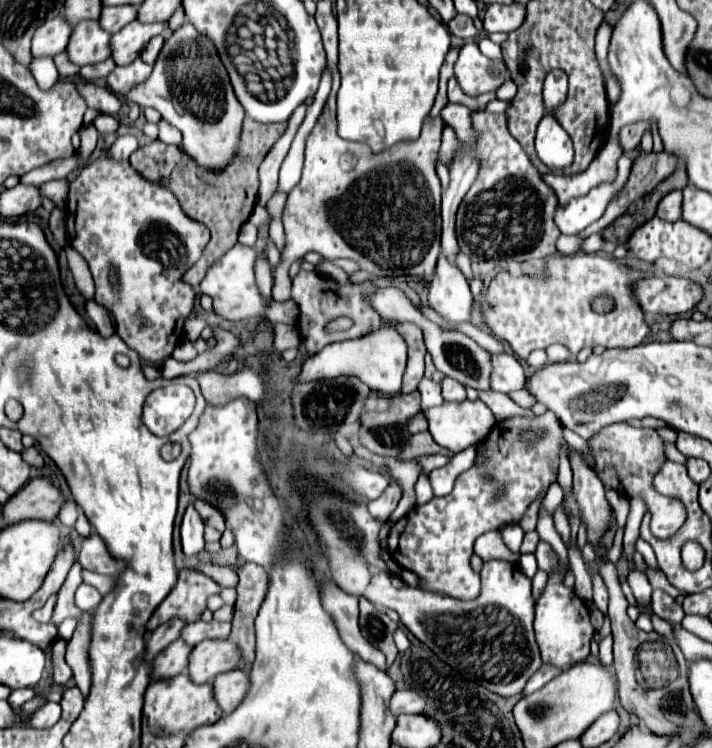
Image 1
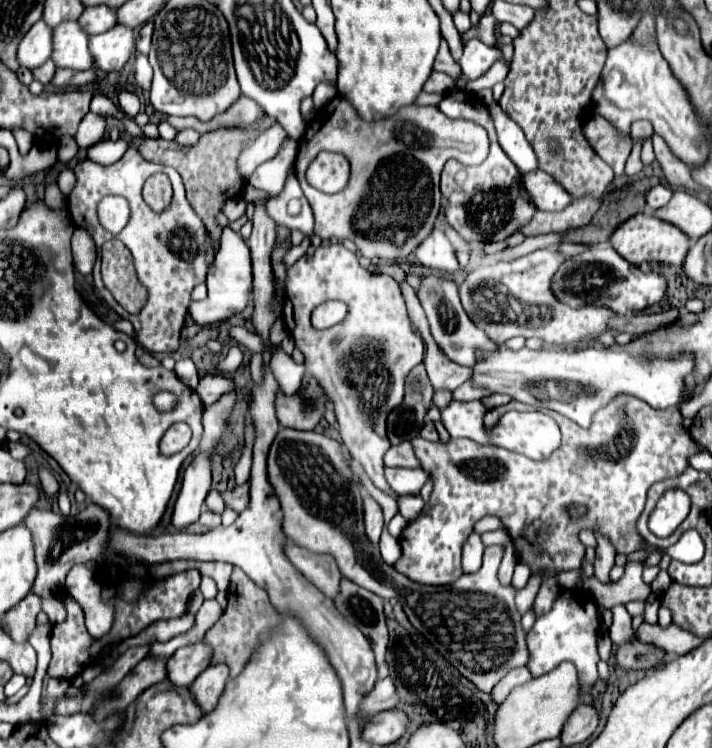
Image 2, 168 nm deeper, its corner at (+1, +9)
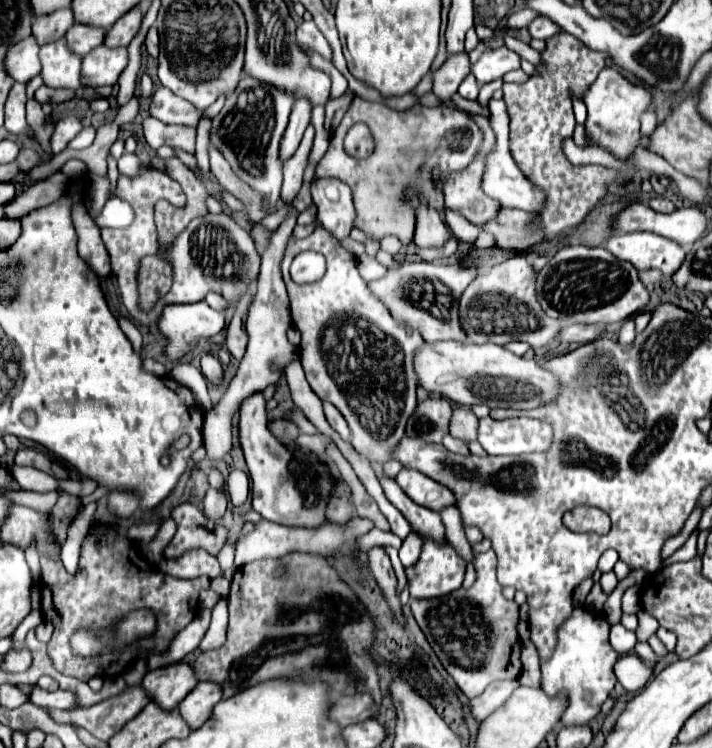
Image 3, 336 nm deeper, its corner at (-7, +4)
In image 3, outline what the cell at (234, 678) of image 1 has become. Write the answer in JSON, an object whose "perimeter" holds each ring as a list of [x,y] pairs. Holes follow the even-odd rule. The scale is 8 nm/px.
{"perimeter":[[[198,682],[194,690],[178,704],[180,716],[192,726],[200,728],[212,714],[212,706],[222,700],[222,688],[214,682]]]}

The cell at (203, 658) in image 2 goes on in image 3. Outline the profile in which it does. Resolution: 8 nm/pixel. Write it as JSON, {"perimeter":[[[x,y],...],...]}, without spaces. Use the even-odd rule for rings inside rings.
{"perimeter":[[[168,664],[146,672],[140,686],[160,708],[170,710],[182,702],[196,682],[194,670],[188,664]]]}

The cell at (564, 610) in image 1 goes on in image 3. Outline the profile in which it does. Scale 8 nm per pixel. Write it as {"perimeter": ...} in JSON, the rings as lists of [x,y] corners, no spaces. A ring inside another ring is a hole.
{"perimeter":[[[576,608],[558,630],[558,646],[554,654],[542,662],[542,690],[548,696],[564,692],[568,698],[568,706],[560,720],[562,726],[590,724],[616,686],[614,664],[618,654],[608,642],[608,630],[610,624],[602,614],[594,614],[588,608]]]}

